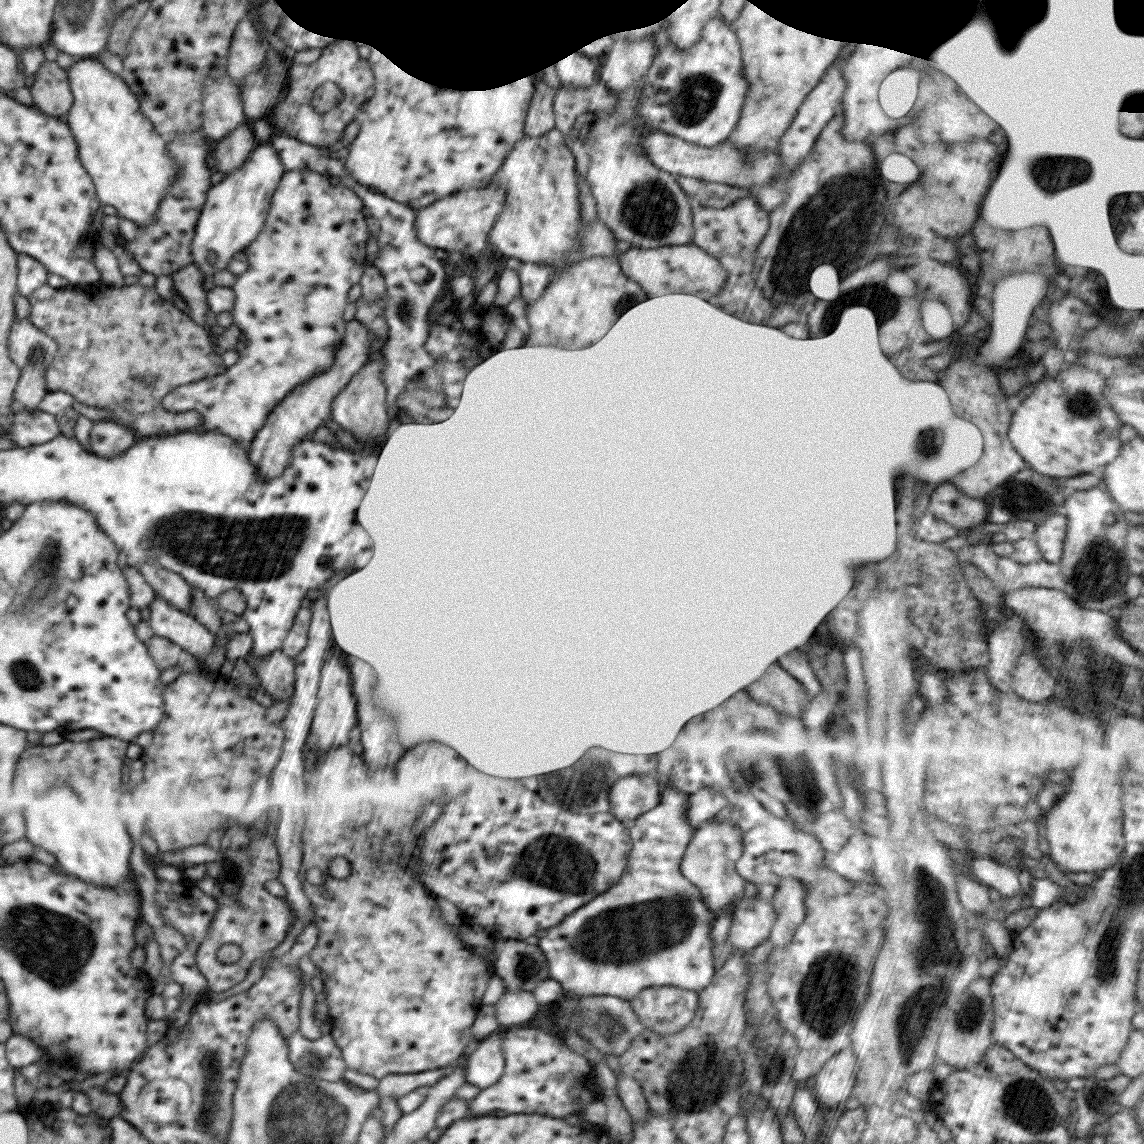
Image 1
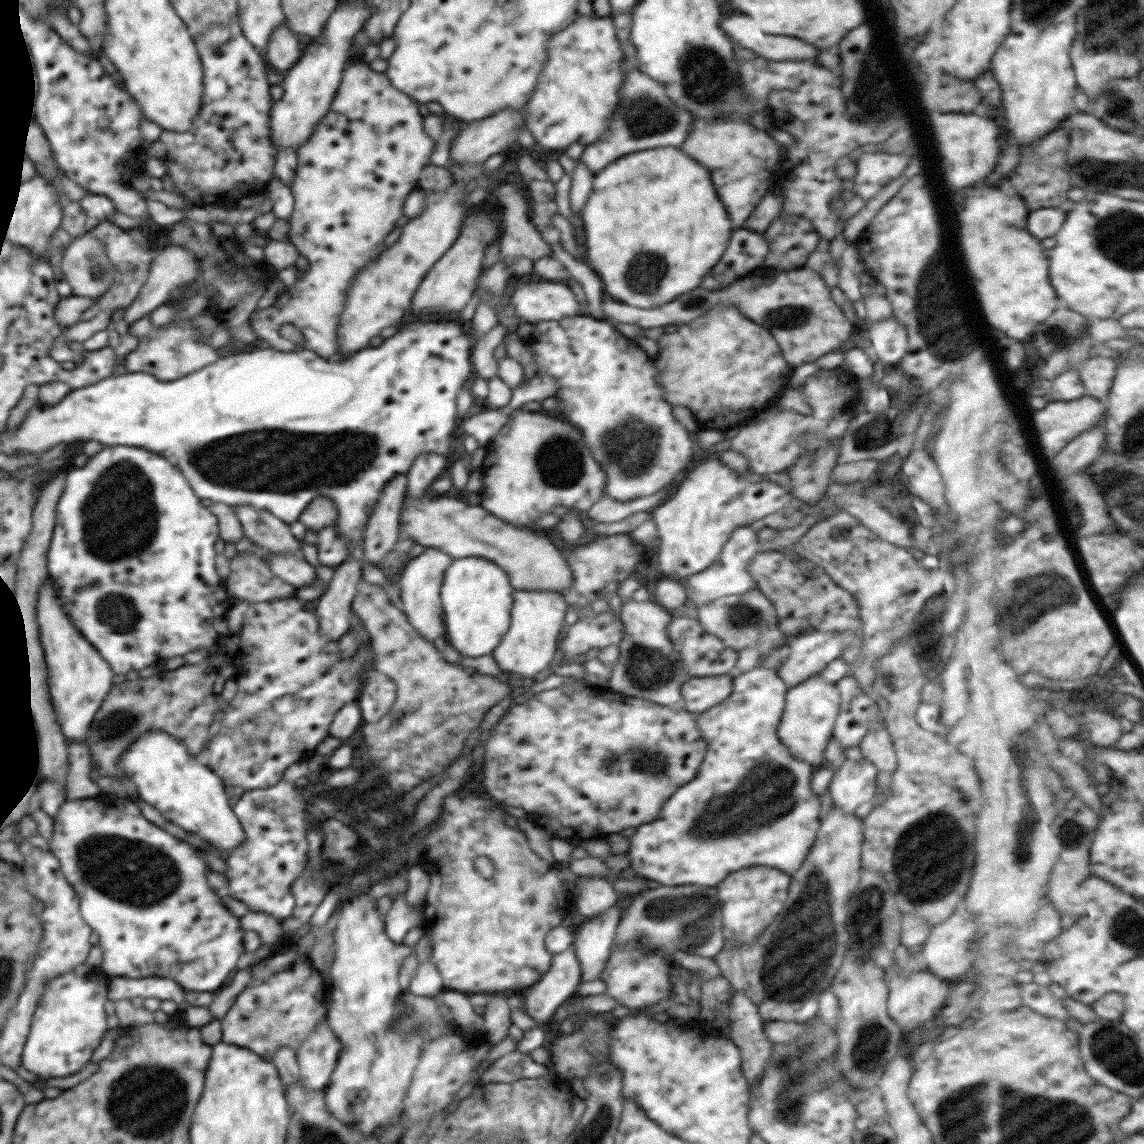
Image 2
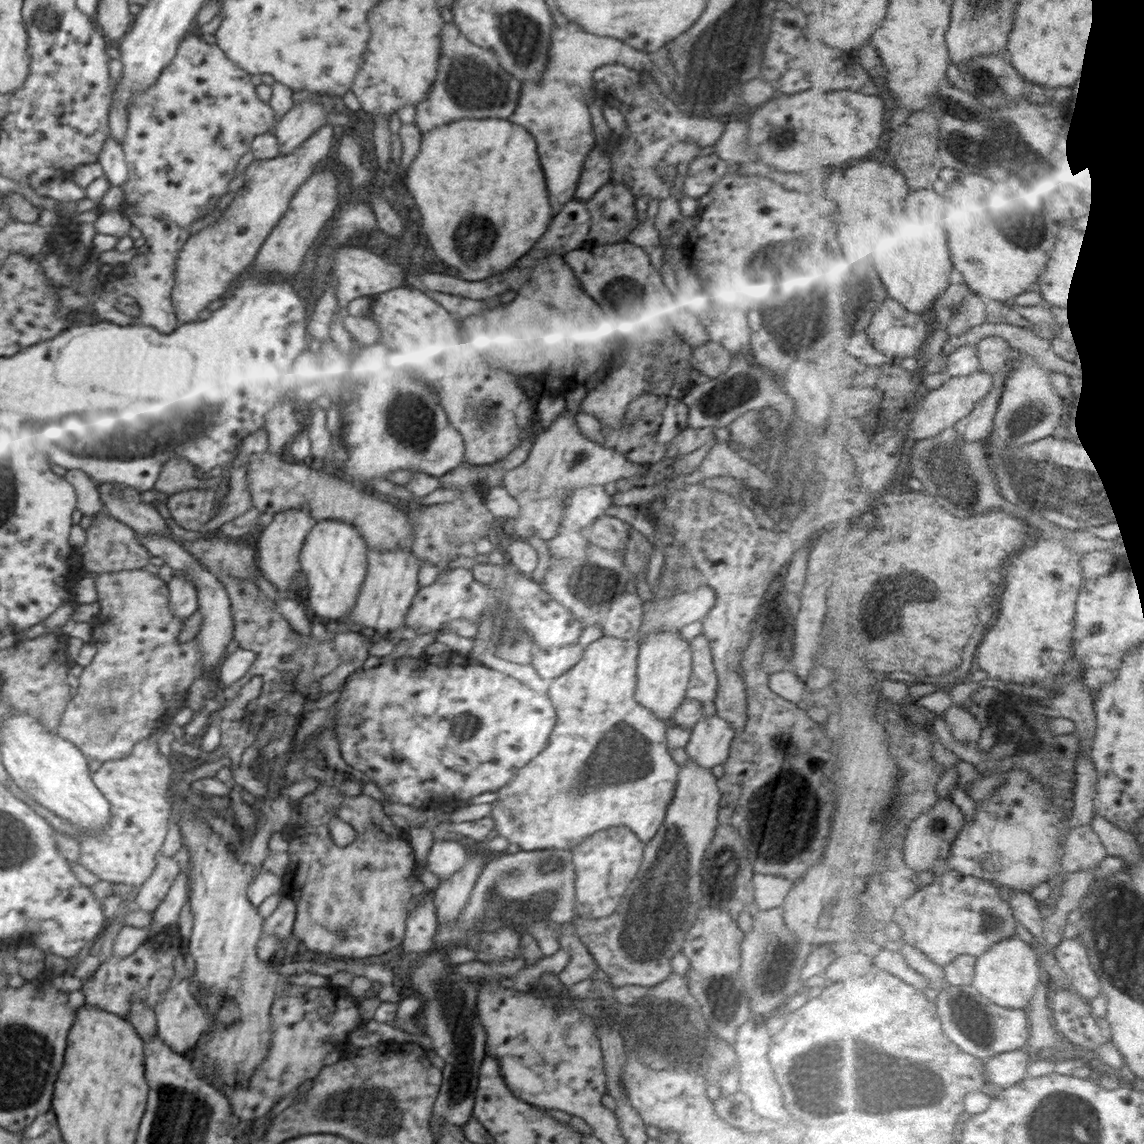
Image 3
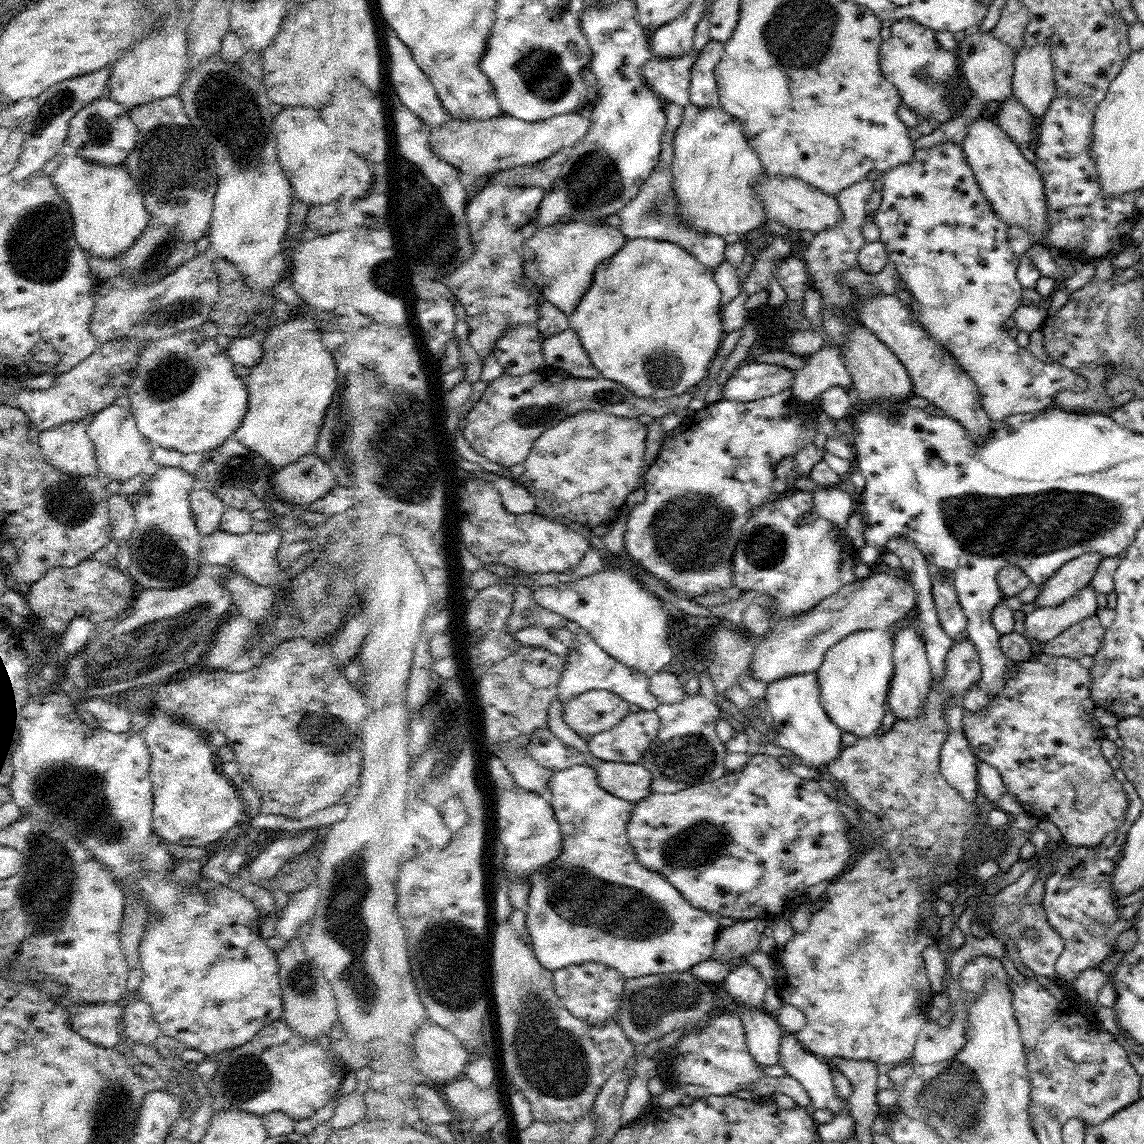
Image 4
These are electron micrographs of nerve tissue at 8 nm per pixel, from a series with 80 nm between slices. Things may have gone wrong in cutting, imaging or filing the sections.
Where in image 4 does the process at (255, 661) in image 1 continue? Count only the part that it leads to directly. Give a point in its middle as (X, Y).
(857, 974)

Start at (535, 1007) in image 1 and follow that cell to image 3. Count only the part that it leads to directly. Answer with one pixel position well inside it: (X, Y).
(445, 858)

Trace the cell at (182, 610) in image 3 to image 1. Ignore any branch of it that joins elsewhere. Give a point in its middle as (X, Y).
(194, 502)

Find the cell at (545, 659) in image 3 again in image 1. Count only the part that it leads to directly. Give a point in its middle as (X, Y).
(629, 798)

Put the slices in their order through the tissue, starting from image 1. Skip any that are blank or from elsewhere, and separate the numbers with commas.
1, 4, 2, 3

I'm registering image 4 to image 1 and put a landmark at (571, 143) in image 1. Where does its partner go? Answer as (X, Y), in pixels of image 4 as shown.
(672, 122)

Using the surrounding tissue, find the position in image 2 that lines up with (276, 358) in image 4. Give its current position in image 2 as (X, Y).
(1011, 233)

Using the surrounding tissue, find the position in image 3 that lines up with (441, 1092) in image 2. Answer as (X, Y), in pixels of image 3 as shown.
(303, 1059)

